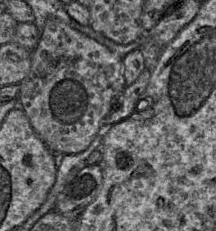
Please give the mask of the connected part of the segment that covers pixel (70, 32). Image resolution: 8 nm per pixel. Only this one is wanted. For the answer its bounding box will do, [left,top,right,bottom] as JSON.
[18,18,126,156]

